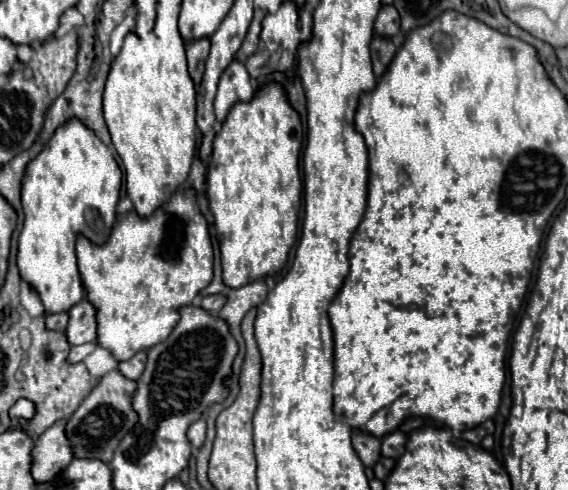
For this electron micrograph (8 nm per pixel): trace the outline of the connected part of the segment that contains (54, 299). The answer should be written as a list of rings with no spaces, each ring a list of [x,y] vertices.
[[[70,118],[58,126],[46,148],[26,166],[22,180],[24,228],[18,238],[18,268],[22,280],[42,296],[46,312],[68,310],[84,296],[74,252],[76,236],[84,234],[94,244],[106,240],[108,226],[116,220],[120,186],[122,170],[118,162],[106,144],[78,118]]]

